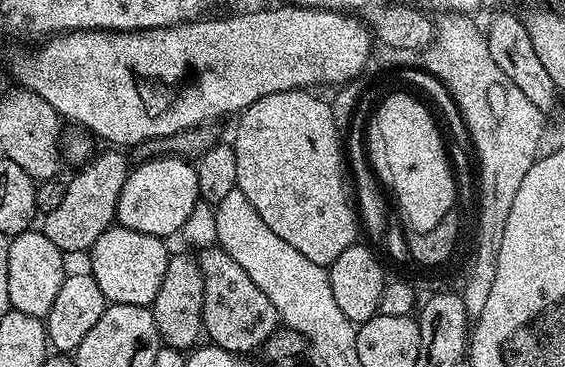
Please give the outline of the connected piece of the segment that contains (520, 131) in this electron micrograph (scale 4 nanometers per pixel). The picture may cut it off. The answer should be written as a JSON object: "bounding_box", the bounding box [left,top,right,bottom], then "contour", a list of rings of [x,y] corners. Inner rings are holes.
{"bounding_box":[424,17,547,265],"contour":[[[446,17],[443,23],[436,27],[434,44],[427,47],[424,52],[425,70],[429,71],[452,93],[452,97],[458,106],[458,115],[461,122],[466,124],[470,134],[470,143],[478,154],[478,171],[476,167],[476,179],[482,182],[482,196],[476,199],[476,220],[478,223],[478,249],[482,255],[488,255],[488,263],[496,265],[496,257],[500,257],[500,241],[504,241],[504,225],[508,225],[508,213],[512,213],[512,201],[516,201],[516,193],[520,189],[520,181],[528,169],[532,169],[534,160],[539,158],[542,147],[542,134],[546,131],[547,116],[531,101],[520,93],[508,79],[507,74],[496,65],[489,48],[489,41],[485,34],[481,35],[473,27],[471,20],[466,17]]]}

